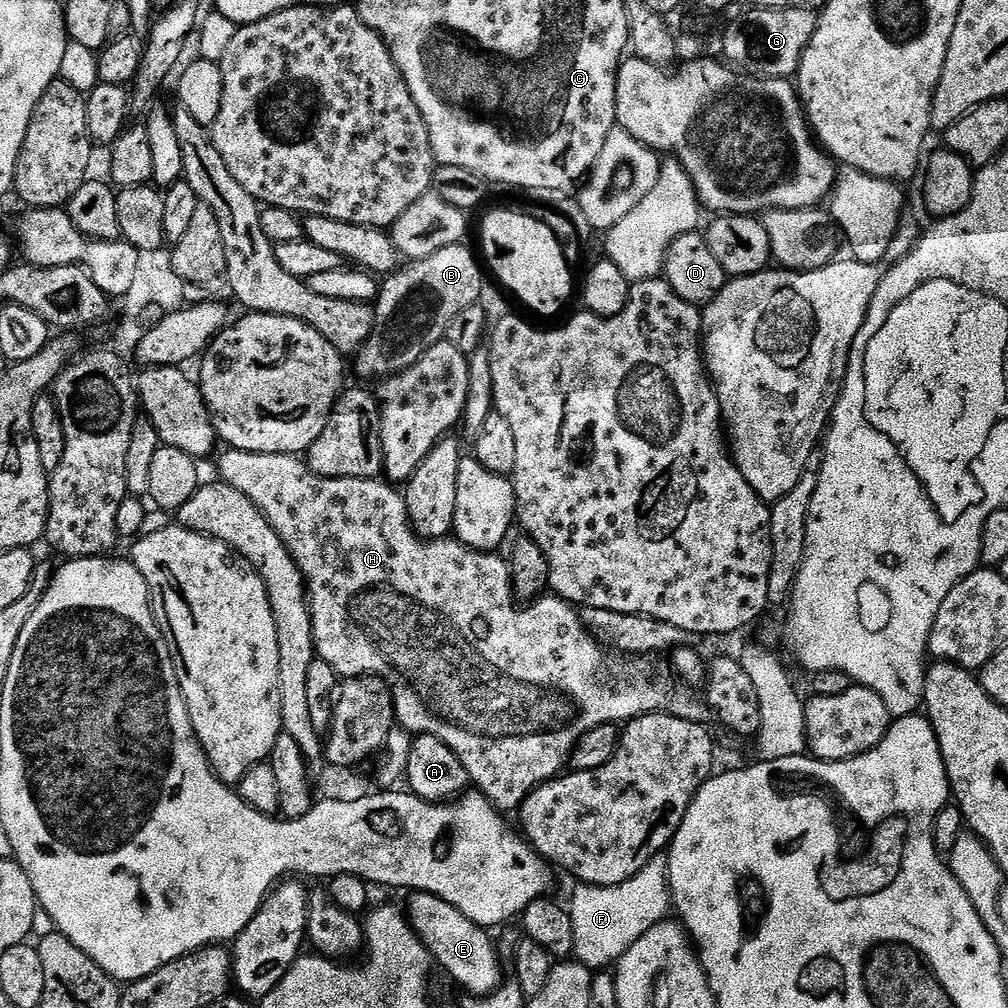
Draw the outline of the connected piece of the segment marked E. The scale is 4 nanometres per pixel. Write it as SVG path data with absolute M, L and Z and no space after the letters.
M417 892L409 895L406 915L408 923L418 934L421 942L427 946L435 963L448 971L452 980L457 980L465 993L473 996L491 996L502 983L500 962L496 958L496 948L492 945L489 929L474 923L462 910L450 906L442 898L429 892Z

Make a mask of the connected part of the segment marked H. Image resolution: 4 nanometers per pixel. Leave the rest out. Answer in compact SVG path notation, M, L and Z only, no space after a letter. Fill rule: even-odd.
M228 448L221 454L219 479L223 481L223 483L230 485L234 490L238 490L244 494L246 498L250 498L250 502L254 502L254 506L258 506L258 510L267 518L272 529L278 534L278 538L282 538L282 542L286 545L286 547L288 547L292 557L295 558L296 565L298 565L300 573L304 576L306 591L310 597L310 607L312 609L312 633L314 634L314 642L316 643L317 657L327 662L327 664L336 672L337 677L340 678L379 678L385 682L392 682L392 679L397 676L397 678L405 684L404 692L402 689L398 688L398 686L392 688L392 698L396 706L396 718L399 727L404 727L406 731L412 732L411 734L433 736L442 742L446 742L446 746L450 746L450 750L454 750L454 754L458 758L458 762L466 770L469 781L475 785L478 791L482 793L482 795L485 796L495 808L499 808L501 813L515 813L517 809L519 809L521 802L523 802L524 799L528 797L528 795L530 795L536 787L538 787L538 785L545 784L548 780L554 780L557 776L561 775L561 773L565 771L566 765L569 763L572 750L580 741L582 734L586 734L590 730L594 730L594 726L598 726L599 724L620 724L621 722L634 720L638 716L647 716L650 712L666 712L669 716L686 718L695 724L704 724L705 721L709 719L710 713L707 703L705 703L701 697L699 700L699 698L692 693L695 691L693 691L691 687L688 687L682 682L677 682L671 675L669 675L670 677L659 676L659 674L656 673L655 666L651 664L653 662L651 659L629 658L623 654L613 654L611 651L606 650L604 645L598 643L597 640L592 637L591 632L589 632L588 629L580 623L580 612L577 611L573 605L569 604L567 600L562 600L555 594L545 594L541 596L538 601L540 612L523 612L523 610L520 609L523 607L521 607L518 603L515 592L512 591L512 574L503 555L500 557L500 554L479 552L473 548L467 548L465 544L460 543L460 541L455 538L445 538L442 540L420 539L417 532L412 529L412 523L408 517L406 502L404 501L403 495L401 495L399 491L395 492L395 490L392 489L395 487L393 487L391 483L385 482L383 479L377 478L375 480L363 480L362 478L326 478L325 476L314 474L314 470L310 470L307 463L305 463L299 455L258 454L257 452L243 452L237 448Z

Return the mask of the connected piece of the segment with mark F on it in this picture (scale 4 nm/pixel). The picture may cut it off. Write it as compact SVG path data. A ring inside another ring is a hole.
M645 865L626 882L612 887L574 886L568 909L574 928L573 957L581 964L593 970L611 967L646 929L665 919L664 914L670 910L667 871L653 866Z

